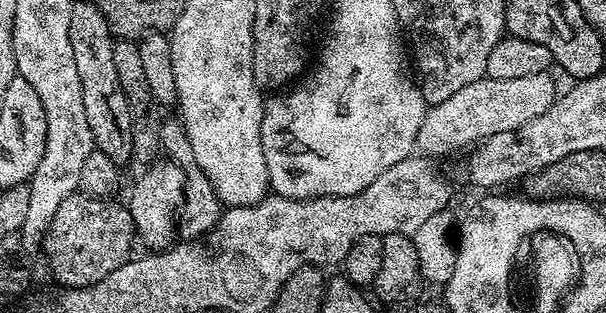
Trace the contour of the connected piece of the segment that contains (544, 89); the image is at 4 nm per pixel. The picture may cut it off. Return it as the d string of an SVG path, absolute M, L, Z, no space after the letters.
M546 72L535 76L519 76L519 80L483 77L475 84L467 84L467 88L443 100L443 104L426 109L423 124L419 124L416 149L425 156L453 154L464 146L480 144L499 132L511 132L527 124L527 120L535 120L535 116L543 116L555 97L551 75Z

